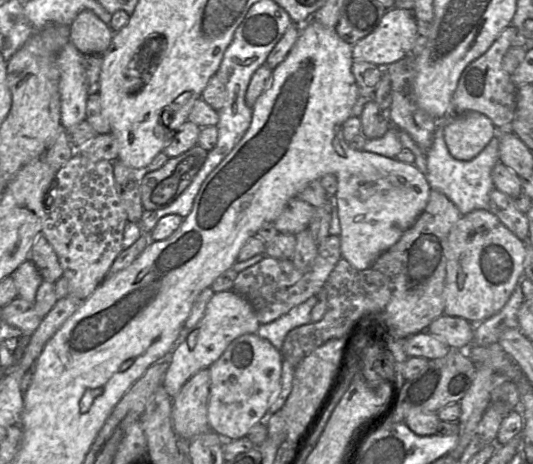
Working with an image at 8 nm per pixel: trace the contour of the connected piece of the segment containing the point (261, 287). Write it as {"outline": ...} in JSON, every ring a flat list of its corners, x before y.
{"outline":[[329,235,318,245,317,256,308,272,297,270,290,259,266,256,238,273,233,290,250,303,260,324,271,323,311,296,318,295,341,258,340,236]]}

